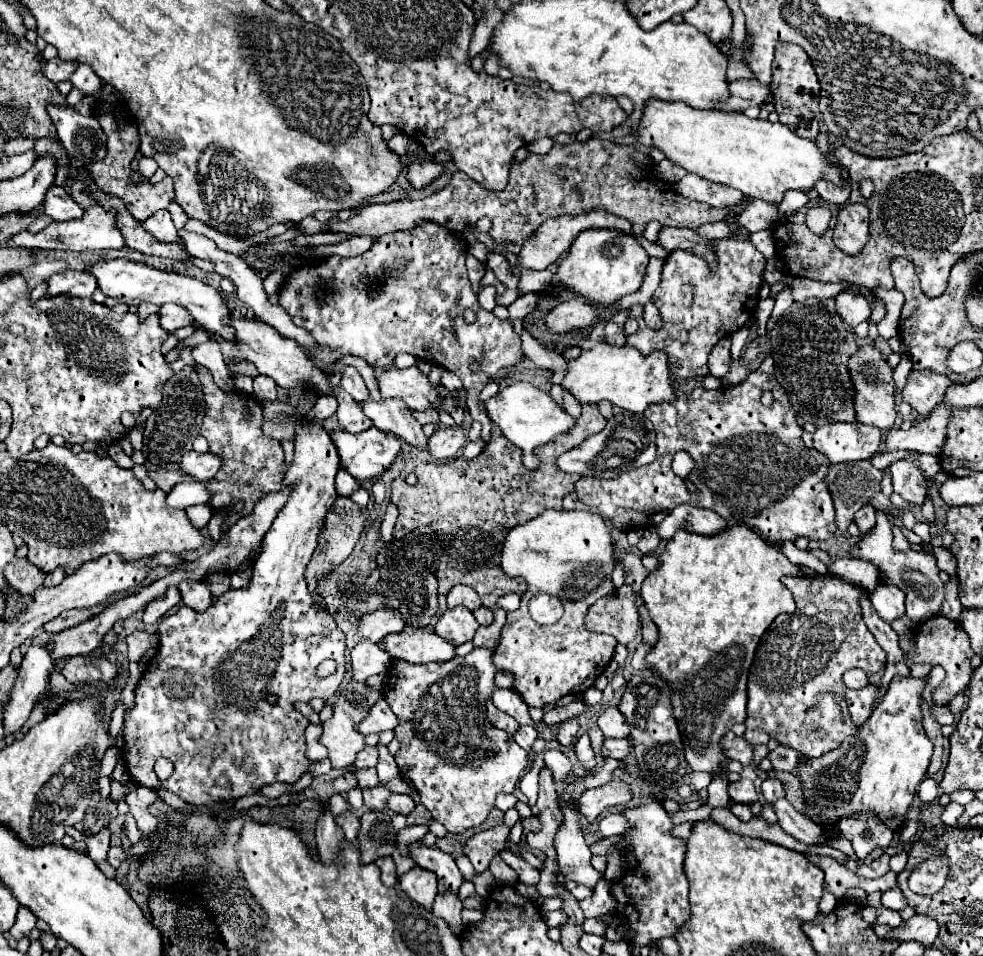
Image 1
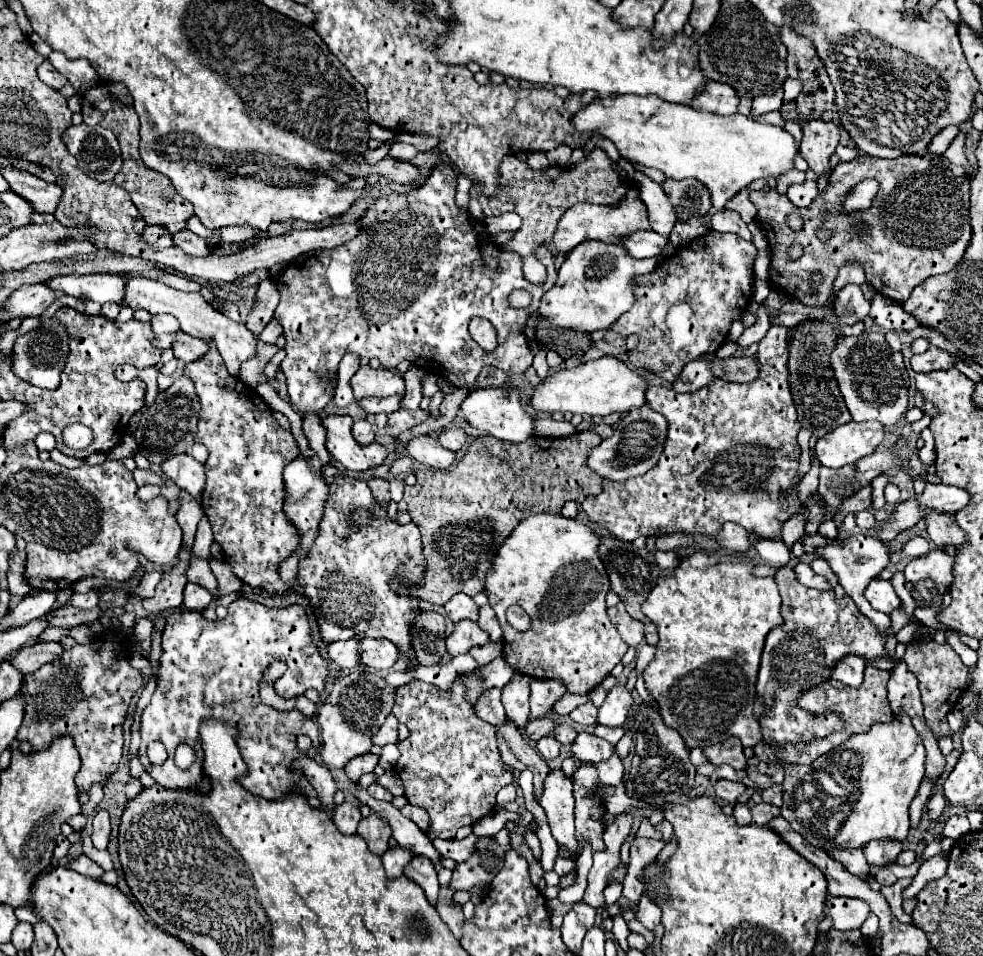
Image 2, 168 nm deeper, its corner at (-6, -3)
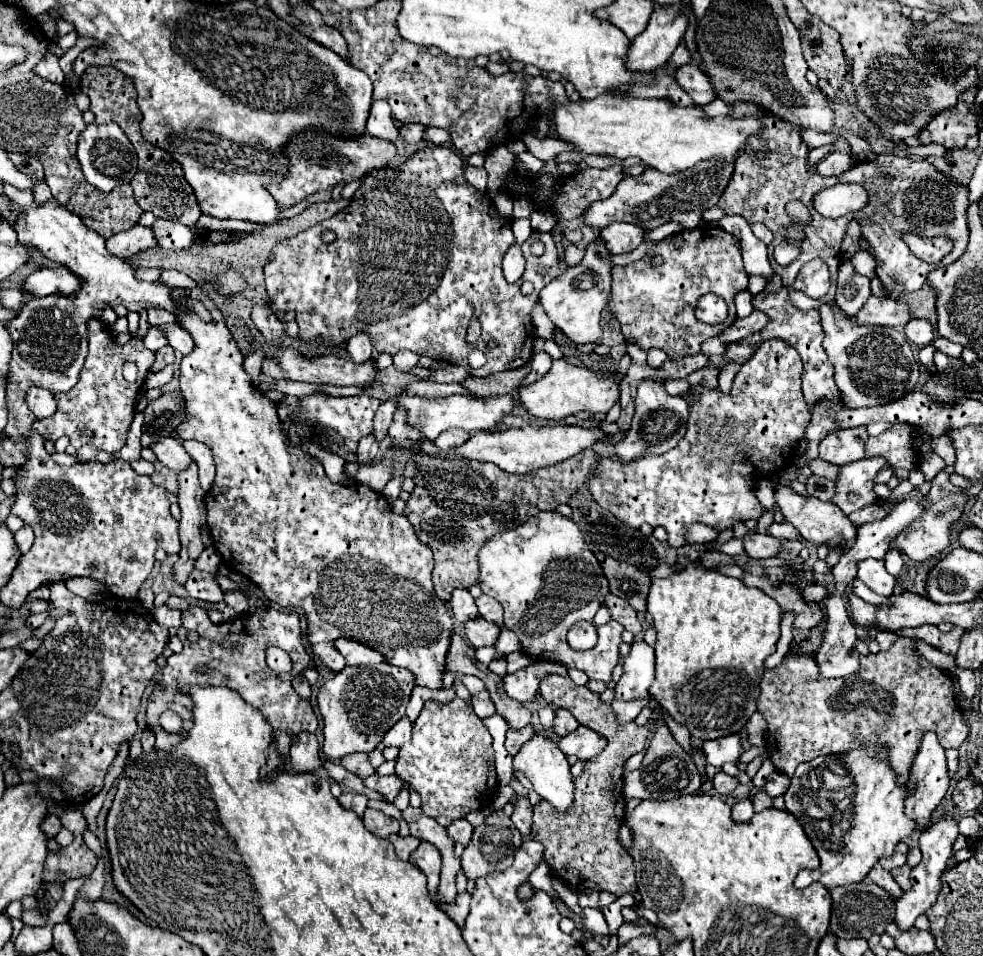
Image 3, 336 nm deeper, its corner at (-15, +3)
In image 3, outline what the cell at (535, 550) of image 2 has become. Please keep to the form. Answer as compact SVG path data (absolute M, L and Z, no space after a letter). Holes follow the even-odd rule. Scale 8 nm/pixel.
M541 511L535 517L521 523L519 527L515 527L511 531L503 531L497 537L491 537L487 541L487 545L483 545L483 549L479 549L477 561L479 561L481 591L501 603L501 607L505 611L503 625L507 629L511 629L513 633L517 633L517 637L523 645L523 651L527 655L531 655L531 659L557 661L557 663L567 665L569 669L585 671L589 675L589 679L597 679L597 681L605 681L605 683L611 681L611 671L619 663L619 645L623 643L623 639L621 639L623 625L619 625L617 621L609 621L607 625L599 627L599 641L589 651L575 651L569 647L569 643L565 639L567 629L573 623L577 623L581 619L593 621L597 609L601 607L605 595L609 593L609 585L601 571L599 561L589 551L581 529L571 519L567 519L555 511Z

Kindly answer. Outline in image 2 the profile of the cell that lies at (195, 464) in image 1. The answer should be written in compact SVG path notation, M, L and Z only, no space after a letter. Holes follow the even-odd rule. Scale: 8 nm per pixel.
M182 453L166 459L162 469L168 479L172 479L180 489L188 491L192 497L200 497L206 485L206 467L204 463L196 461L194 457Z

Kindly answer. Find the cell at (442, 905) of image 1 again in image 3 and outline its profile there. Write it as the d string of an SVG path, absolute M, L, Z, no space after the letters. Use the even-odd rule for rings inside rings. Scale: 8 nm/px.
M493 811L489 817L485 817L485 821L479 827L473 829L473 837L461 855L463 871L465 871L467 879L477 879L485 873L507 869L511 865L515 853L519 851L521 843L523 843L523 835L517 831L513 821L503 811Z

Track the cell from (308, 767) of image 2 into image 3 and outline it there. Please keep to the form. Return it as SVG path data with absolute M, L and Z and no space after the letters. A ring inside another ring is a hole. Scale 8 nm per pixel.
M297 733L291 743L291 767L293 771L307 771L307 769L319 769L319 745L315 735L311 733Z

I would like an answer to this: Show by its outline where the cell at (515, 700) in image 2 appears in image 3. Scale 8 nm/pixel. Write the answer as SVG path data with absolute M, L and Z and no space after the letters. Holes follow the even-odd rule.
M537 661L535 665L519 669L517 673L507 673L503 677L503 689L511 699L519 703L529 703L539 689L541 677L551 675L551 673L567 675L567 667L555 661Z

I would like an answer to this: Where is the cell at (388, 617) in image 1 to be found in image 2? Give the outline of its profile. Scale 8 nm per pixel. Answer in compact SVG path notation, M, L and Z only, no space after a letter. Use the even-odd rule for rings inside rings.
M350 637L346 641L334 641L328 647L328 657L334 659L342 669L350 669L356 667L360 663L360 655L358 655L358 643L362 639L358 637Z

